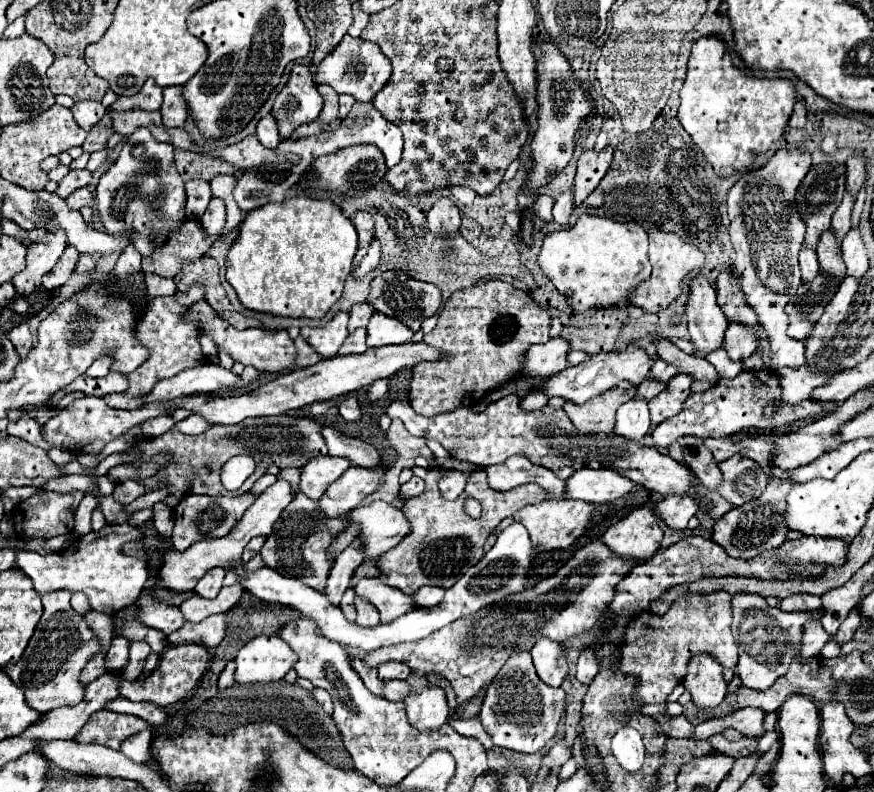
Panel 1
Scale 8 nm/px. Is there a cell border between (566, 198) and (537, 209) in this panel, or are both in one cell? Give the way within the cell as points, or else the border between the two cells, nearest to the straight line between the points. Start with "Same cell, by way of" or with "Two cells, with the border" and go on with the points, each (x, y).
Two cells, with the border (553, 221), (551, 211), (553, 205), (555, 204), (555, 199)

